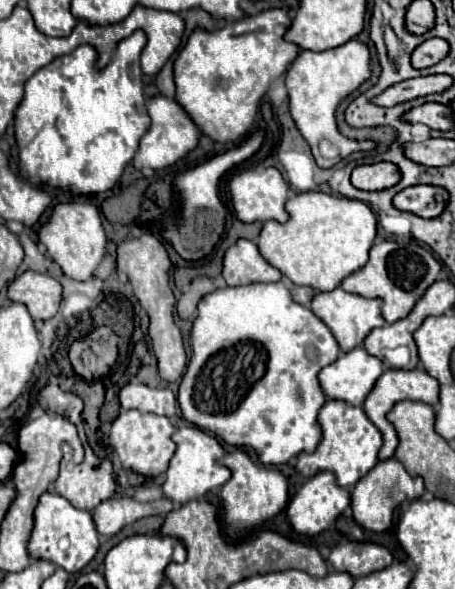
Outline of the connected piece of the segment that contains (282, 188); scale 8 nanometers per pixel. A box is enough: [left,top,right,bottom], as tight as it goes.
[230,168,288,222]

